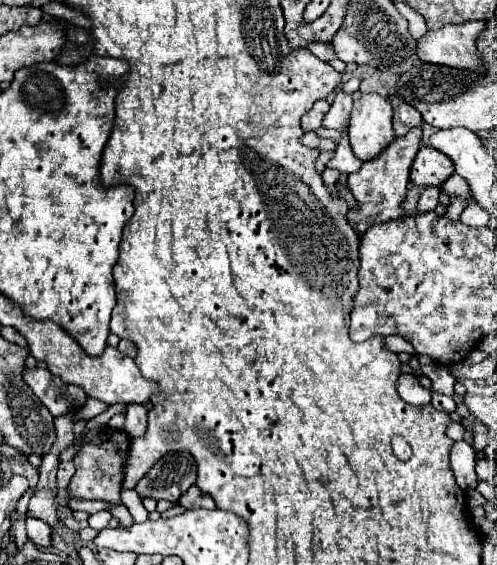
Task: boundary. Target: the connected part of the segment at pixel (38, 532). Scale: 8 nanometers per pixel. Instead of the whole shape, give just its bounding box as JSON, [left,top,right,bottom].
[25,517,51,547]

